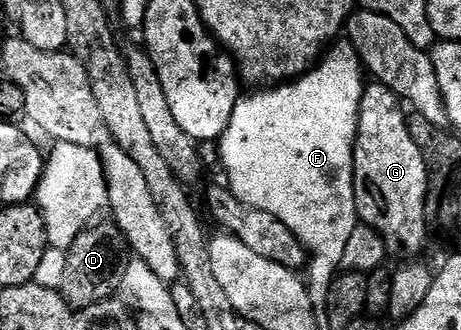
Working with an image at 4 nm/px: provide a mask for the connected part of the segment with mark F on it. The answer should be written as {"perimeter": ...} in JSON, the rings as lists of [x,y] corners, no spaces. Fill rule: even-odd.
{"perimeter":[[[348,41],[341,42],[330,46],[324,52],[320,62],[310,67],[304,75],[298,75],[292,81],[285,81],[280,85],[270,86],[268,89],[258,90],[261,91],[258,95],[249,95],[246,99],[245,96],[238,98],[235,109],[231,113],[231,121],[219,140],[221,163],[225,166],[225,175],[229,178],[227,186],[233,192],[233,196],[239,201],[243,201],[249,207],[271,213],[271,217],[279,217],[279,221],[283,221],[283,225],[287,225],[287,229],[291,229],[291,233],[295,233],[295,237],[299,237],[299,241],[307,249],[309,254],[307,259],[307,272],[309,271],[309,279],[307,275],[307,291],[314,304],[317,305],[325,303],[329,287],[333,284],[333,280],[338,274],[343,261],[343,249],[347,249],[347,241],[351,238],[351,233],[355,233],[355,229],[359,225],[357,206],[355,205],[355,189],[353,188],[353,142],[357,140],[357,118],[361,108],[361,94],[365,92],[367,83],[366,80],[361,80],[363,68],[356,49]]]}

